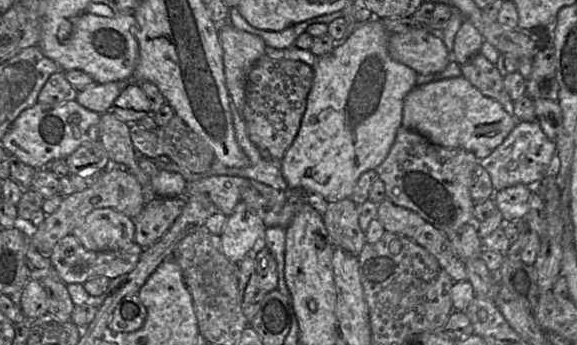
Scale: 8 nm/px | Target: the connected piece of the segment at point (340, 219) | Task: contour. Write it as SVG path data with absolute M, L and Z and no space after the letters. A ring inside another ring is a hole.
M351 198L321 203L322 219L330 243L358 258L367 242L358 223L356 207Z

